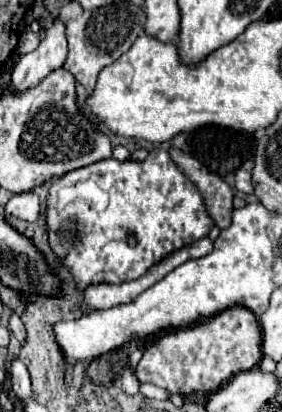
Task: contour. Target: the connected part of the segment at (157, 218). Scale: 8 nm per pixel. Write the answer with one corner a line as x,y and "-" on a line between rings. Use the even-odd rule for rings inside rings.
153,149
143,163
133,161
133,159
129,161
105,159
105,161
97,161
93,165
87,165
87,167
81,167
57,177
55,183
49,187
45,219
47,219
49,245
55,257
73,275
75,287
79,291
95,283
117,285
125,281
135,281
137,277
145,275
153,263
181,249
183,245
189,245
205,237
209,229
213,227
213,221
205,211
201,193
177,169
177,165
171,161
165,149
-
131,231
137,233
135,247
127,243
127,233

